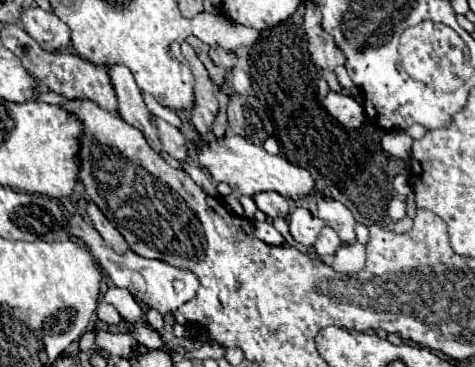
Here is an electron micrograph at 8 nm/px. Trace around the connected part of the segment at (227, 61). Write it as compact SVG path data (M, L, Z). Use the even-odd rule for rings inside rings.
M213 46L211 50L209 50L209 58L217 64L217 66L221 66L221 68L235 68L237 66L237 58L229 52L229 50L223 50L221 46Z

